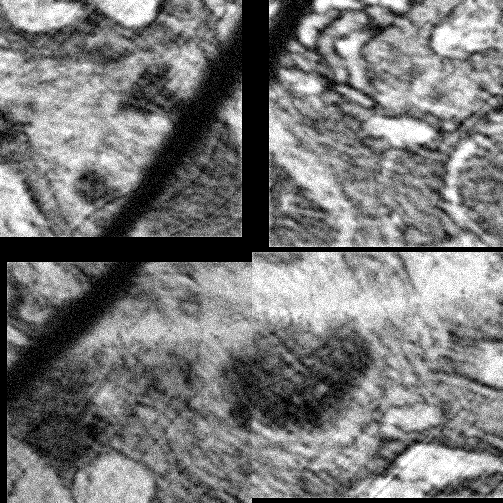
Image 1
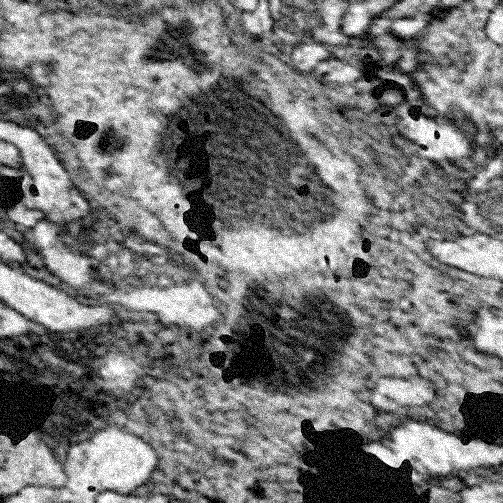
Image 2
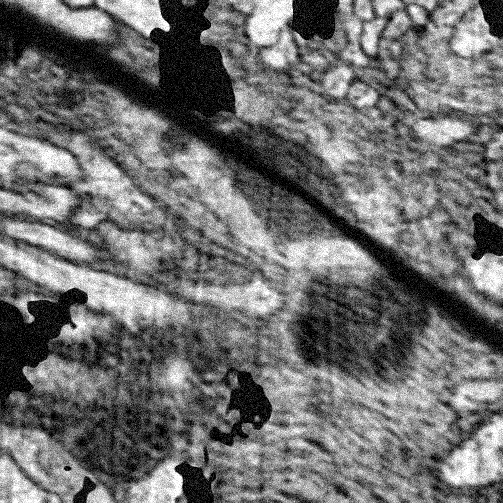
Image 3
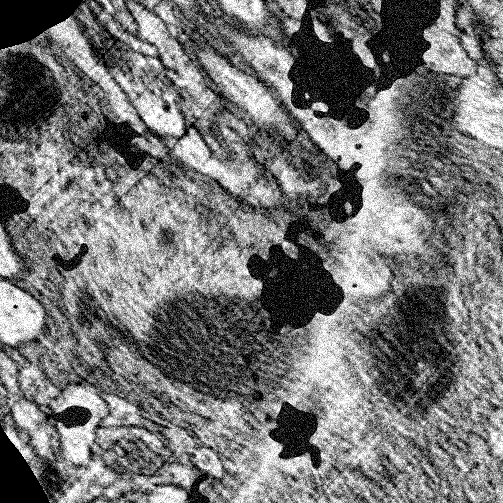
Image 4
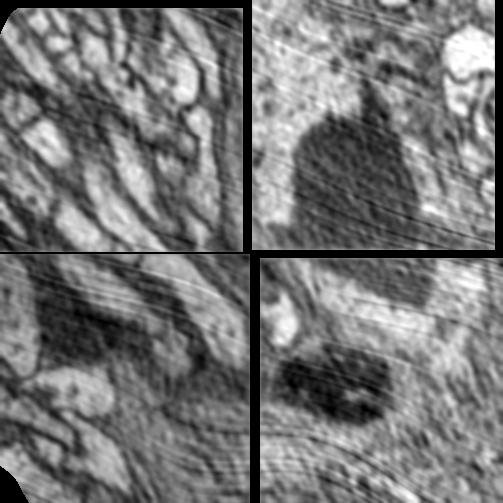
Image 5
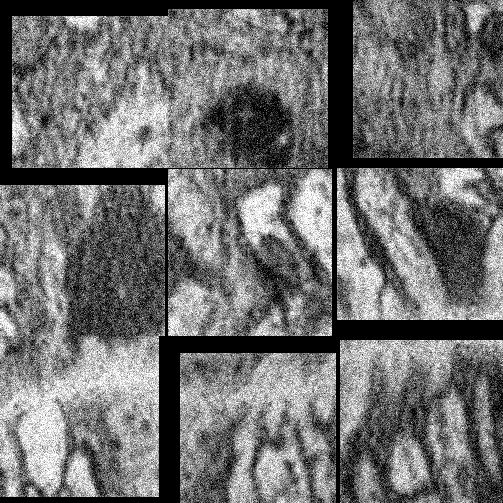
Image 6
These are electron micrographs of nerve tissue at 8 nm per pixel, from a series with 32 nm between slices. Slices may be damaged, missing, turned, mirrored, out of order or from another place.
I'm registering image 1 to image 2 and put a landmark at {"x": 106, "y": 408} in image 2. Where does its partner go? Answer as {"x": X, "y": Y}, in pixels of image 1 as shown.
{"x": 104, "y": 433}

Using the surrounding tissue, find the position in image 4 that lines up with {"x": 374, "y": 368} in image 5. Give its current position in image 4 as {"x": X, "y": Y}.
{"x": 390, "y": 383}

